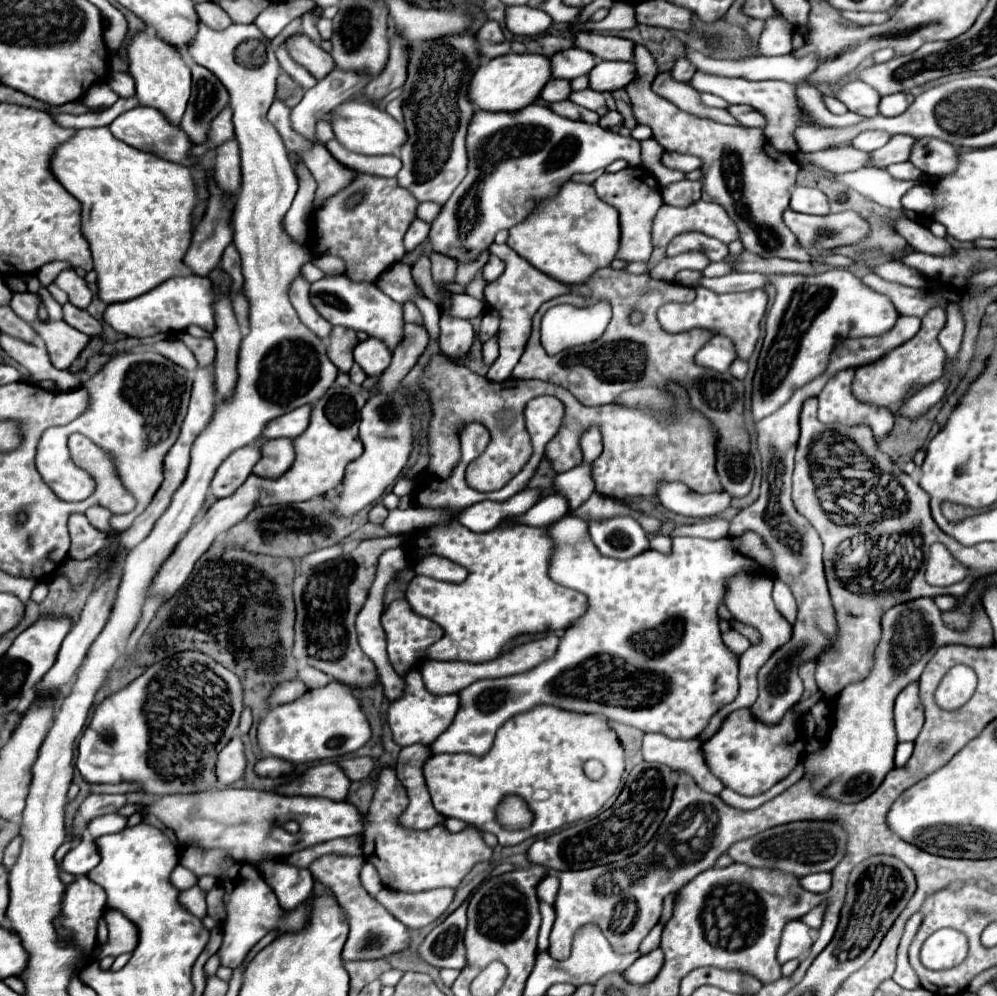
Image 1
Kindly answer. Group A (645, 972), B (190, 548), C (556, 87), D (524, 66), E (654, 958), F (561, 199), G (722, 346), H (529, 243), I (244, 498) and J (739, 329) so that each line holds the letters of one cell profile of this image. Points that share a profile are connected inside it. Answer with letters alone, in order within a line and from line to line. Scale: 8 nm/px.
A E
B I
C
D
F H
G
J

